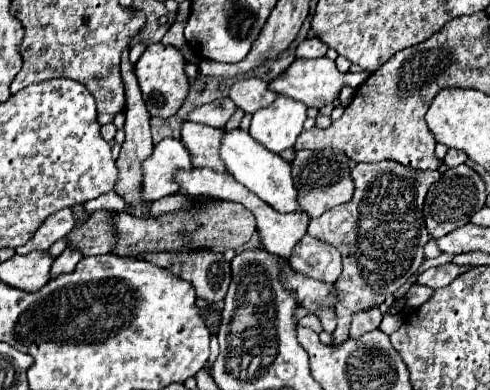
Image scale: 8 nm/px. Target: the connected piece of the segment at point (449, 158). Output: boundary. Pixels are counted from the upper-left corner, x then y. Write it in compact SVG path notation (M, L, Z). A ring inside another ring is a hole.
M448 150L448 154L446 154L446 158L444 158L444 164L446 166L460 166L460 164L464 164L468 160L468 156L464 154L464 152L460 152L460 150Z

